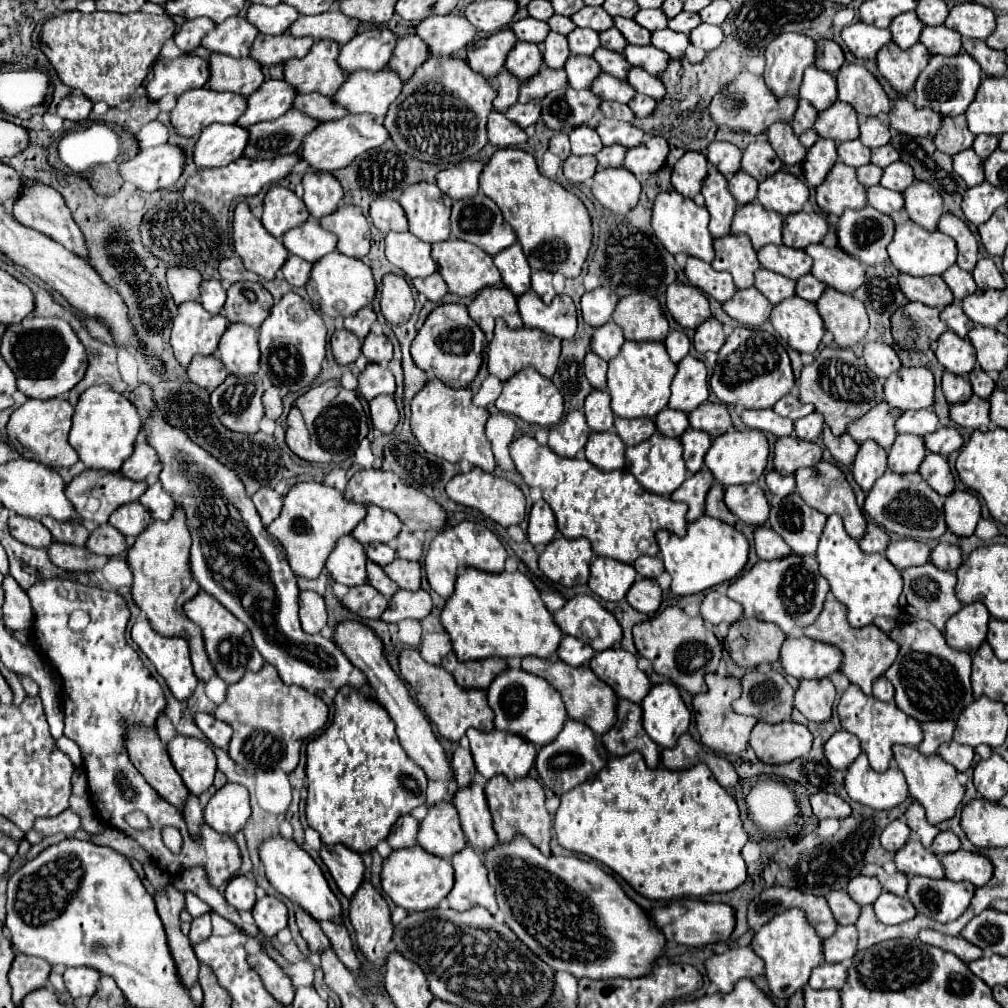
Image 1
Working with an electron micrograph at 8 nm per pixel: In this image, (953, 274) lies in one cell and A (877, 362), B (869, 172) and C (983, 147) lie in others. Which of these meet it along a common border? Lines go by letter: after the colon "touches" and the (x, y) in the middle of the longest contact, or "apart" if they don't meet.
A: apart
B: apart
C: apart

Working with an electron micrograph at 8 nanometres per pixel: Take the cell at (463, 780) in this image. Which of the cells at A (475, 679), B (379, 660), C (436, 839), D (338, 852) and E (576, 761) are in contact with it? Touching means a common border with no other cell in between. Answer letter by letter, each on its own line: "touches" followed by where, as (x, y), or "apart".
A: apart
B: touches (453, 774)
C: apart
D: apart
E: apart

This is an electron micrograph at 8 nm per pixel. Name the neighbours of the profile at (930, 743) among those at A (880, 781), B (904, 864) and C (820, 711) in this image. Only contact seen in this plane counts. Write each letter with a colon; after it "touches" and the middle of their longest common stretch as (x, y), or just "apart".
A: apart
B: apart
C: apart

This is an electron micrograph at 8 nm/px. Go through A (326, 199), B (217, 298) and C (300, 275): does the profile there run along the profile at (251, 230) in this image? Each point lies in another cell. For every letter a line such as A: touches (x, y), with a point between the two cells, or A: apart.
A: apart
B: apart
C: touches (284, 263)

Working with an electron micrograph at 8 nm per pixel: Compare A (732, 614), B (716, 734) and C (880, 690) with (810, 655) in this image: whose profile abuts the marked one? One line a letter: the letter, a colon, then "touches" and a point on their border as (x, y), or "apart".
A: apart
B: apart
C: apart

